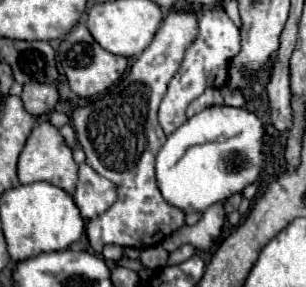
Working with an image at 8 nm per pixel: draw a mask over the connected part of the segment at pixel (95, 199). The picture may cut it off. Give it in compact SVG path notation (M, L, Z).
M82 163L78 171L78 185L74 193L74 203L80 209L82 219L92 219L104 213L116 199L114 185L98 175L90 165Z

